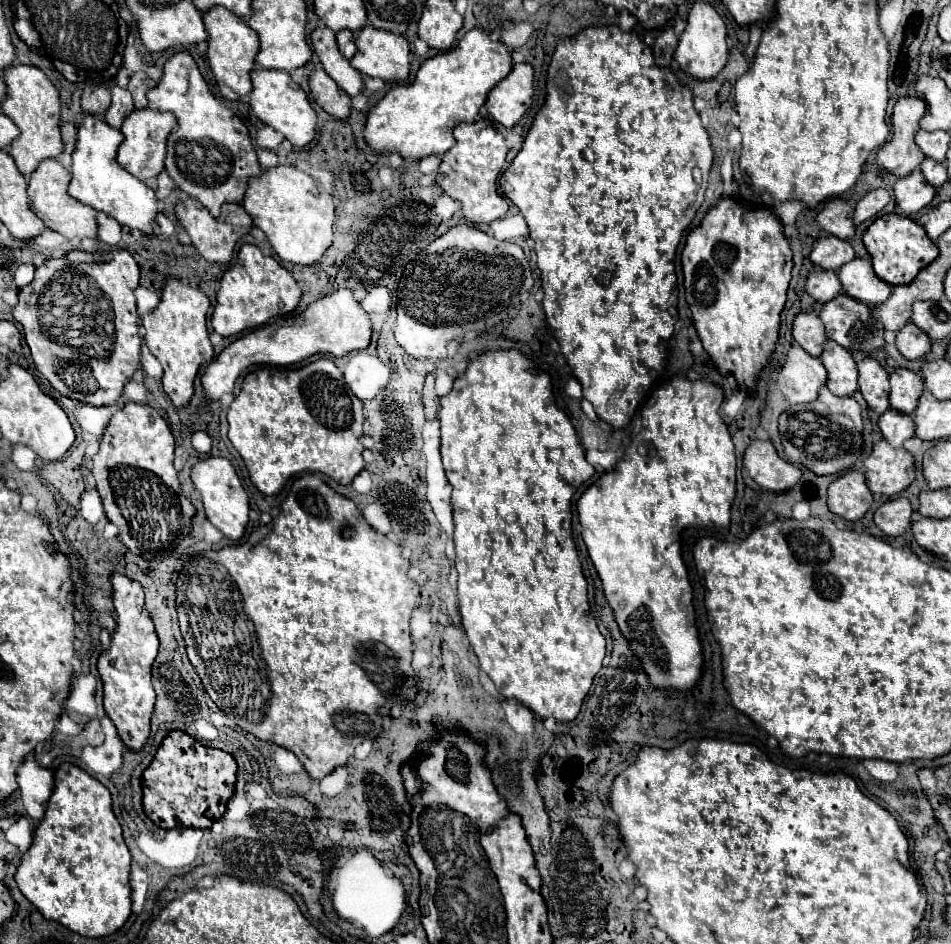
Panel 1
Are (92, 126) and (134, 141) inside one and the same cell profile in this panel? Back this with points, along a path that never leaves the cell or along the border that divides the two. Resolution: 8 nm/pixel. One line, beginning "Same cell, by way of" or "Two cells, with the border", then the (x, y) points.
Two cells, with the border (121, 129), (124, 140), (117, 152), (117, 162), (129, 174), (143, 181)

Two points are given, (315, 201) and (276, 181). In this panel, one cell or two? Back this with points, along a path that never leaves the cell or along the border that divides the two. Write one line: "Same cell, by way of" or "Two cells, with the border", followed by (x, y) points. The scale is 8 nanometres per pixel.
Same cell, by way of (296, 191)

